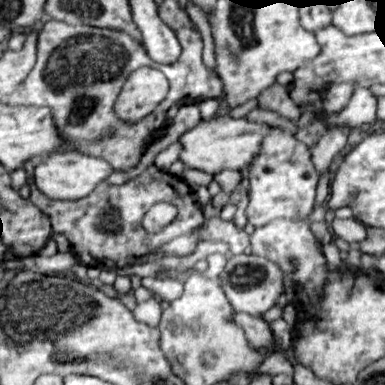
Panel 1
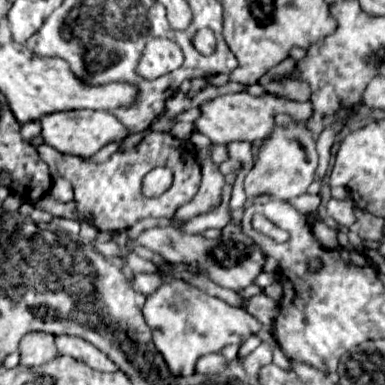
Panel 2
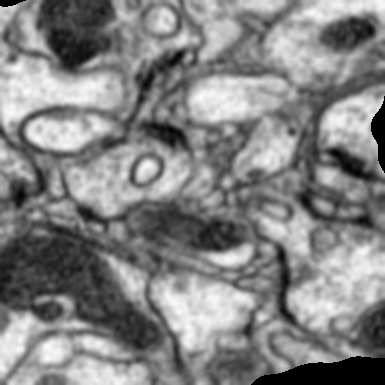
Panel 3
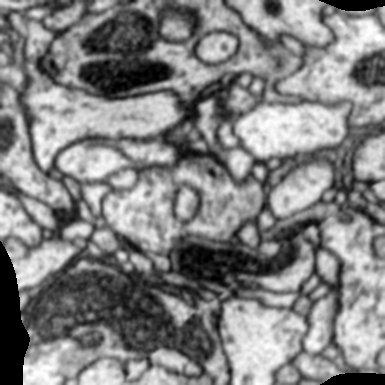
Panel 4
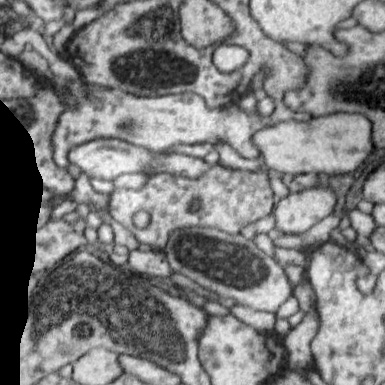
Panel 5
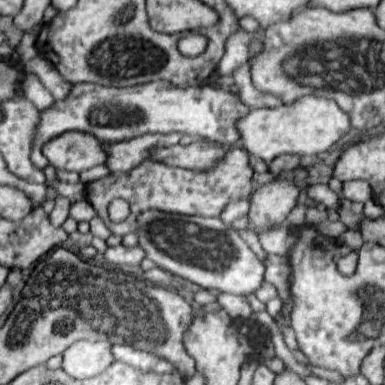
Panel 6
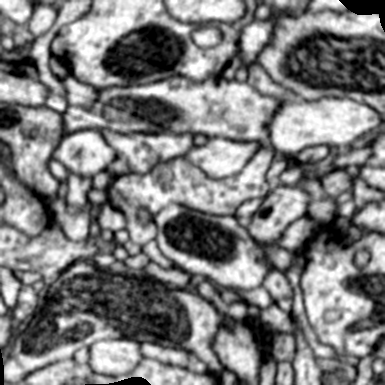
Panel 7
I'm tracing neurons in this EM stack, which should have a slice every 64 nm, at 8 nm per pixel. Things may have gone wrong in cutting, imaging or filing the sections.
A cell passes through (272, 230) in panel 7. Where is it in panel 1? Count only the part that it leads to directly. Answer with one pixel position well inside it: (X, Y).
(282, 180)

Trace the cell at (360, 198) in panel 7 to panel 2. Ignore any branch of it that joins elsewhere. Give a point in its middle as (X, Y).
(371, 229)

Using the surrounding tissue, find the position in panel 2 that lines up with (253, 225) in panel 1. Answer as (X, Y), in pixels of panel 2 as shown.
(249, 199)

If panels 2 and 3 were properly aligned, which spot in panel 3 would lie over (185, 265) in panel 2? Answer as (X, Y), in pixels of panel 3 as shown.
(180, 247)

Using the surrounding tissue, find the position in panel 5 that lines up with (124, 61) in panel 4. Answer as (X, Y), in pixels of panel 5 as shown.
(148, 56)

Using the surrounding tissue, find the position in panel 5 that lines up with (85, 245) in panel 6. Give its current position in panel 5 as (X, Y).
(108, 253)

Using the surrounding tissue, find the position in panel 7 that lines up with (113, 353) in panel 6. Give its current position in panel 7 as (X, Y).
(133, 352)

